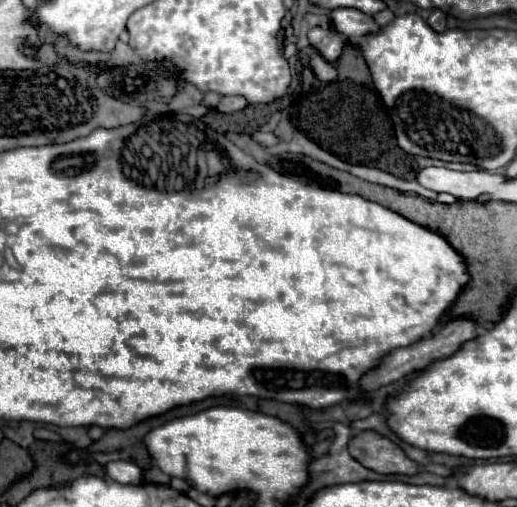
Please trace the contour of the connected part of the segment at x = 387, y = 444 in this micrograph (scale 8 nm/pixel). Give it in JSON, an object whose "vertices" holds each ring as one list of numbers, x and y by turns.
{"vertices":[[374,430,354,434,354,438,348,444,348,450,360,464,378,474,412,476,416,472,422,472,422,466,412,462,398,444]]}

